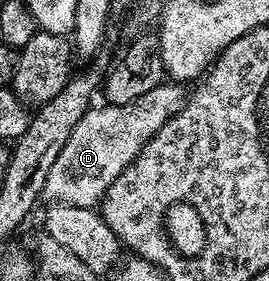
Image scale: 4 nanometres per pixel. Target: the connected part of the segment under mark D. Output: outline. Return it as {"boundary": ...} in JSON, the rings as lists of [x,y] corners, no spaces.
{"boundary":[[[172,81],[159,83],[150,93],[142,93],[138,101],[130,105],[93,106],[74,125],[70,141],[58,153],[58,161],[50,168],[50,177],[46,177],[43,198],[52,203],[69,203],[79,207],[95,208],[103,199],[106,189],[114,185],[114,177],[138,157],[138,153],[166,125],[171,115],[176,115],[186,102],[186,91],[183,86]]]}

